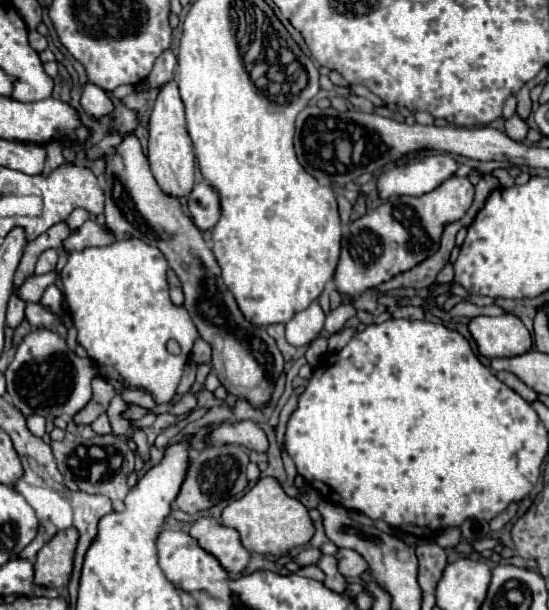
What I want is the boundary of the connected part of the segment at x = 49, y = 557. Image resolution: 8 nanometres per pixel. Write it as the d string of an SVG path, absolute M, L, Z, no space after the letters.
M69 527L65 531L59 531L49 543L43 545L35 559L35 583L55 589L69 583L77 539L79 531L75 527Z

